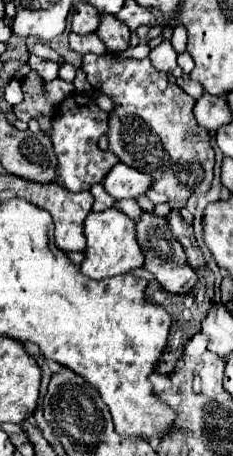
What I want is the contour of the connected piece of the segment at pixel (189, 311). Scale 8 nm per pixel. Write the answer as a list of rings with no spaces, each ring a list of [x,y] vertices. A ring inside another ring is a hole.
[[[199,277],[197,287],[195,287],[189,295],[173,295],[173,293],[167,293],[167,291],[157,291],[157,293],[149,293],[149,299],[151,299],[153,303],[163,305],[173,317],[177,317],[175,323],[173,323],[173,327],[171,327],[169,347],[163,351],[161,361],[159,361],[159,365],[157,365],[157,373],[161,373],[161,375],[171,375],[173,369],[175,369],[175,365],[177,365],[177,361],[179,361],[181,355],[183,355],[183,345],[185,345],[195,333],[199,333],[201,321],[207,317],[207,311],[209,311],[209,307],[213,305],[213,283],[209,281],[209,277]]]

